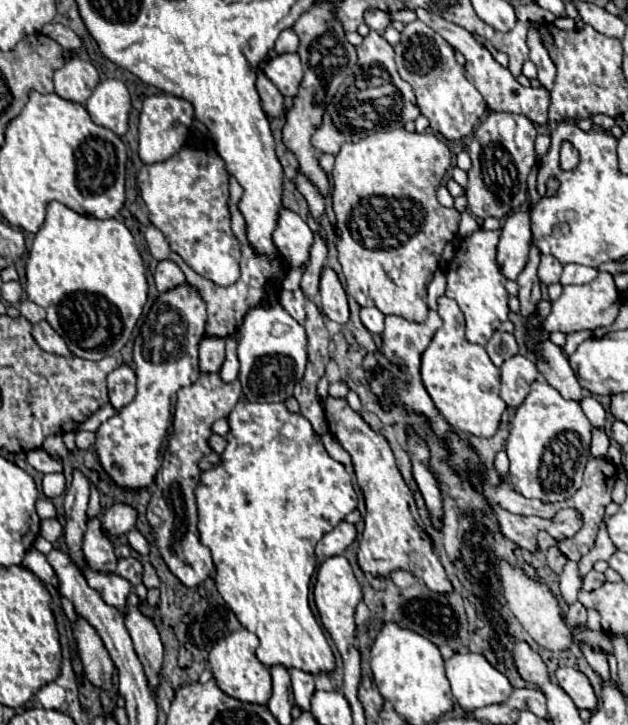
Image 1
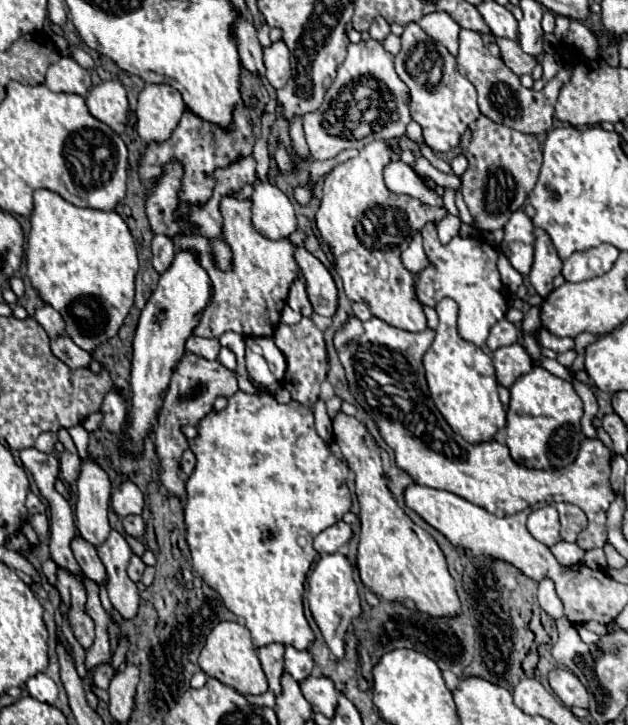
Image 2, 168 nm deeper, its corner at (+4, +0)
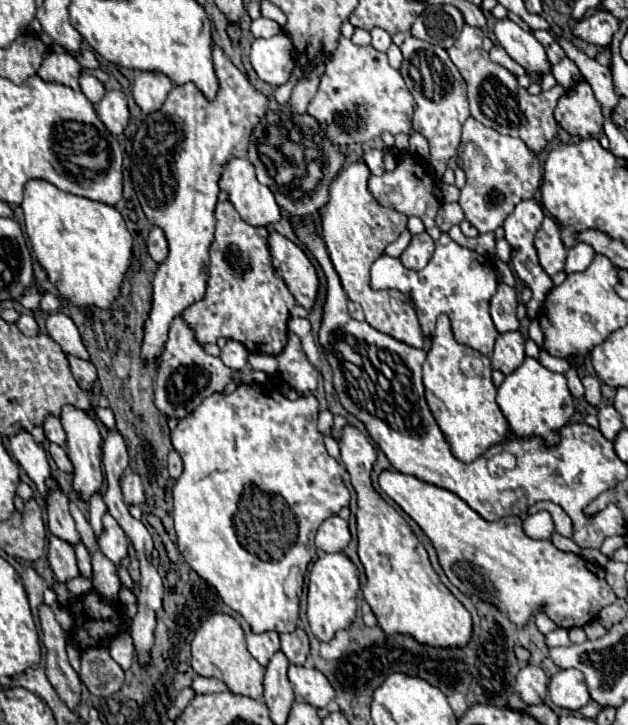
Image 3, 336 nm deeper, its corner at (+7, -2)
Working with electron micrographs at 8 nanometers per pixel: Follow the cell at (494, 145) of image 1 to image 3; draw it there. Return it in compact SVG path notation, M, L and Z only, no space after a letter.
M469 117L463 125L463 157L461 169L467 175L467 183L461 189L459 205L465 211L465 219L479 231L489 233L503 225L507 215L523 199L531 199L541 185L541 163L527 145L511 135L499 135L495 129L485 127L477 119Z

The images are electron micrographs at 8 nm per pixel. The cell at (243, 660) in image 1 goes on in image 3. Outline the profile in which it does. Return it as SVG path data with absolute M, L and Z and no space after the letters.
M214 613L195 631L191 641L191 667L197 675L215 677L223 681L231 693L261 699L263 695L263 667L247 651L245 635L239 621L225 613Z

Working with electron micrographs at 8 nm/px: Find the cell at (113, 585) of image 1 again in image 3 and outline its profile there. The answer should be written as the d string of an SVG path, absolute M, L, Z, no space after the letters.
M49 477L47 481L49 493L45 497L47 501L47 525L53 535L59 535L61 539L67 539L71 545L75 545L81 537L75 529L75 521L69 513L69 497L63 493L55 477Z

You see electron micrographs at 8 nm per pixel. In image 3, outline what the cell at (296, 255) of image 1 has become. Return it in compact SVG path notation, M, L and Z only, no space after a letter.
M229 159L223 169L223 191L229 195L229 201L235 205L241 218L254 227L265 227L281 219L281 207L275 203L273 193L261 185L255 177L255 169L251 167L249 159Z

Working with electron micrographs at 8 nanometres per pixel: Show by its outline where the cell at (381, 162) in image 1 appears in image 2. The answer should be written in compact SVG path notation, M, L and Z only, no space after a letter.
M374 139L356 157L336 165L324 179L324 197L316 225L336 257L334 267L344 281L348 299L366 303L374 317L394 327L422 331L426 327L426 315L416 297L418 273L408 271L400 255L426 223L438 225L448 211L446 207L432 207L410 195L392 193L384 183L384 169L390 163L390 155L390 145Z

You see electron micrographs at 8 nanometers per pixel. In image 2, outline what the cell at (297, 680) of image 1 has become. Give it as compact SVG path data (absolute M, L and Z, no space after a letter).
M286 647L286 673L290 673L298 683L308 679L314 667L310 651L296 651L294 647Z

